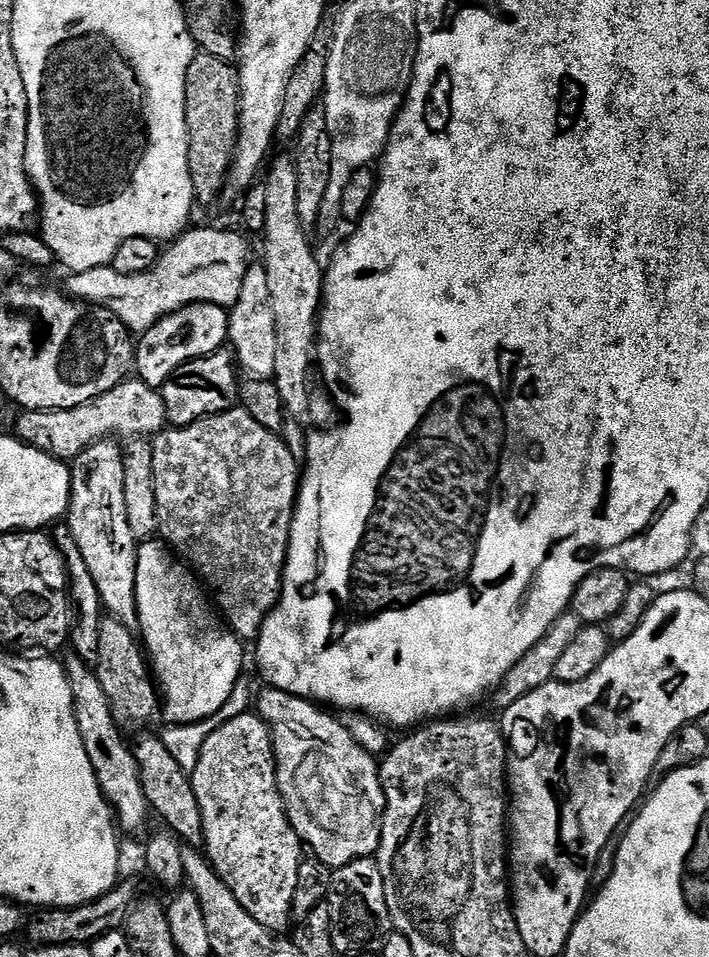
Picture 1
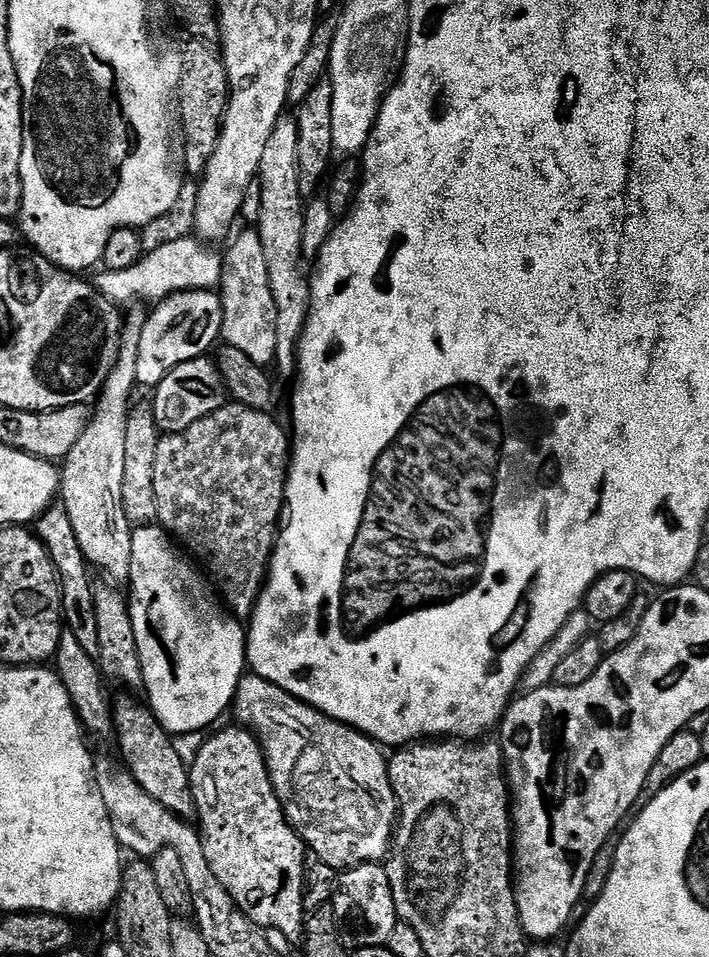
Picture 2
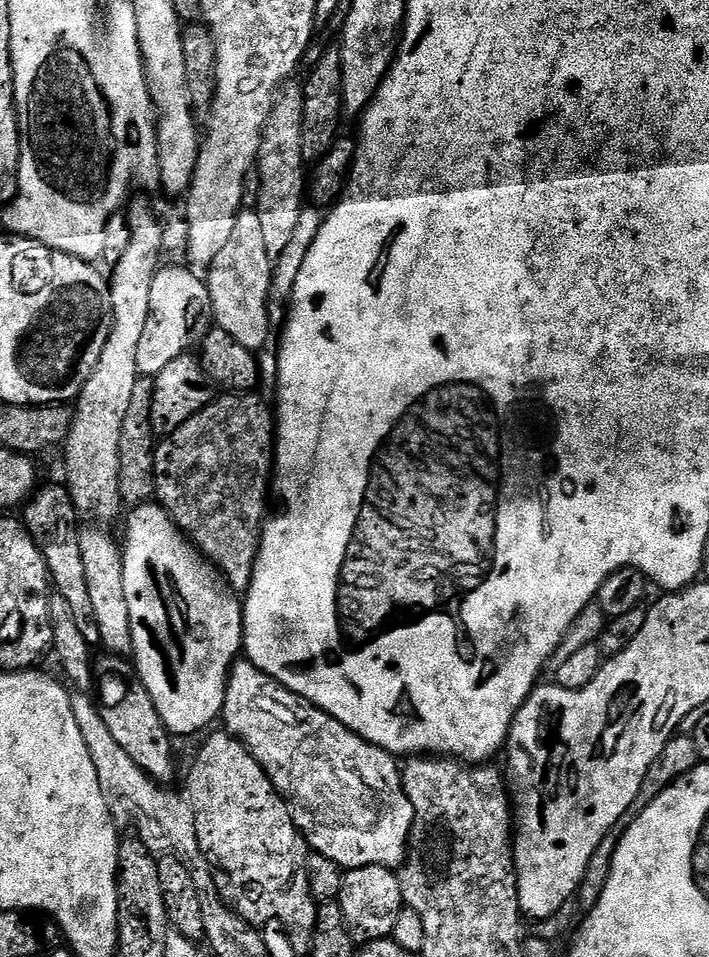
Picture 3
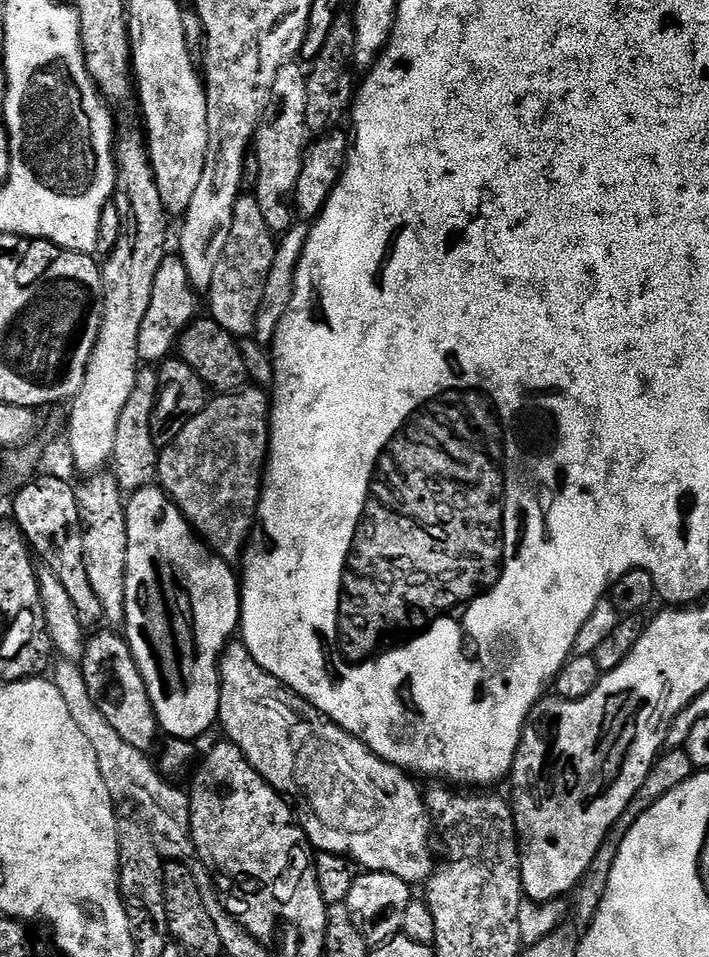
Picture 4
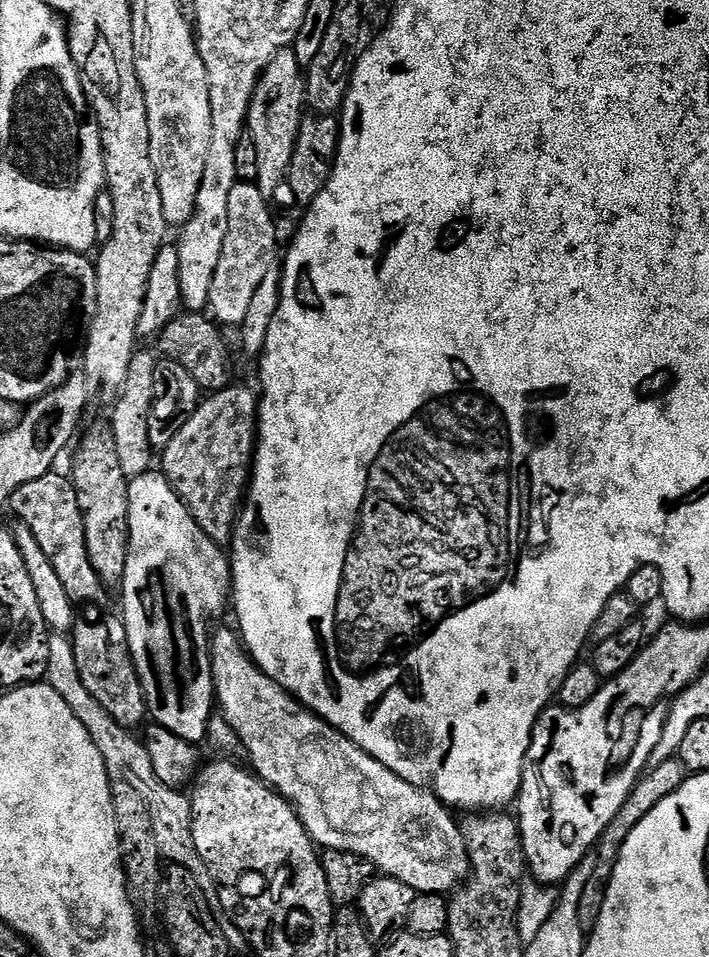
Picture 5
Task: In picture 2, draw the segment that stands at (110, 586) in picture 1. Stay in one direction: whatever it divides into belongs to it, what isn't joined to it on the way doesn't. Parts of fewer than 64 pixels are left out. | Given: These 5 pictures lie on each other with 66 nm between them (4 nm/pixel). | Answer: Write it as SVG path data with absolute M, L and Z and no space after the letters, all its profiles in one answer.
M136 306L127 313L120 334L120 348L116 352L116 363L113 364L104 379L104 388L94 404L86 430L82 430L82 438L74 442L74 450L65 456L60 472L59 499L62 501L66 514L70 514L70 522L74 526L74 534L78 534L78 546L82 546L82 554L88 559L93 569L101 568L113 585L120 586L127 581L130 574L130 558L132 557L132 534L134 525L126 518L126 510L122 506L122 474L126 471L126 426L130 415L128 399L132 391L138 388L138 342L142 342L142 326L146 315L143 307Z

